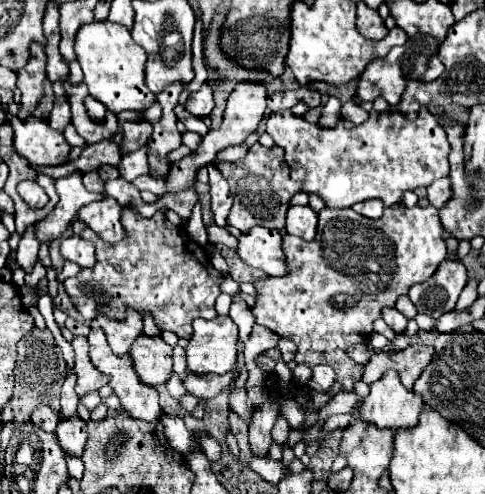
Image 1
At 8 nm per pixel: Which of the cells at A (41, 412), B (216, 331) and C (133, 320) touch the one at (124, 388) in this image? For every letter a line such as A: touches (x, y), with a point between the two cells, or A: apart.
A: apart
B: apart
C: touches (109, 344)

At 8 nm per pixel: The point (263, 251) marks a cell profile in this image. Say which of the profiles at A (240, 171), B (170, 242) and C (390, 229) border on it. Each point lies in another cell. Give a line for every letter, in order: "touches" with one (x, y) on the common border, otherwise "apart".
A: touches (262, 226)
B: apart
C: touches (285, 263)

